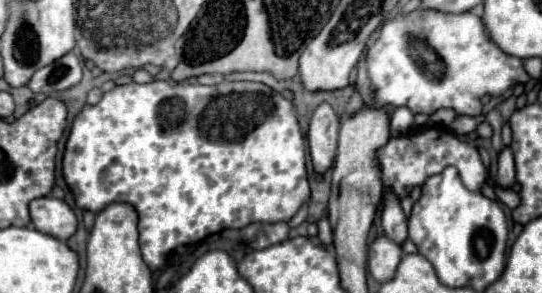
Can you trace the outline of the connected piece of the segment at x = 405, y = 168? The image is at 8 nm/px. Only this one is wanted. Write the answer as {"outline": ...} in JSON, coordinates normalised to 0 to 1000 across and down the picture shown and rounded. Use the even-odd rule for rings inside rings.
{"outline":[[[780,433],[755,461],[721,468],[721,481],[696,515],[696,536],[699,536],[703,577],[707,577],[707,604],[703,604],[707,638],[725,638],[725,652],[729,652],[729,666],[736,666],[736,679],[747,659],[755,659],[755,645],[762,631],[777,631],[792,597],[803,597],[828,563],[843,570],[854,631],[869,652],[884,652],[887,631],[895,625],[895,597],[899,597],[899,577],[887,549],[880,502],[862,495],[858,481],[851,481],[828,440],[817,440],[817,433]]]}

